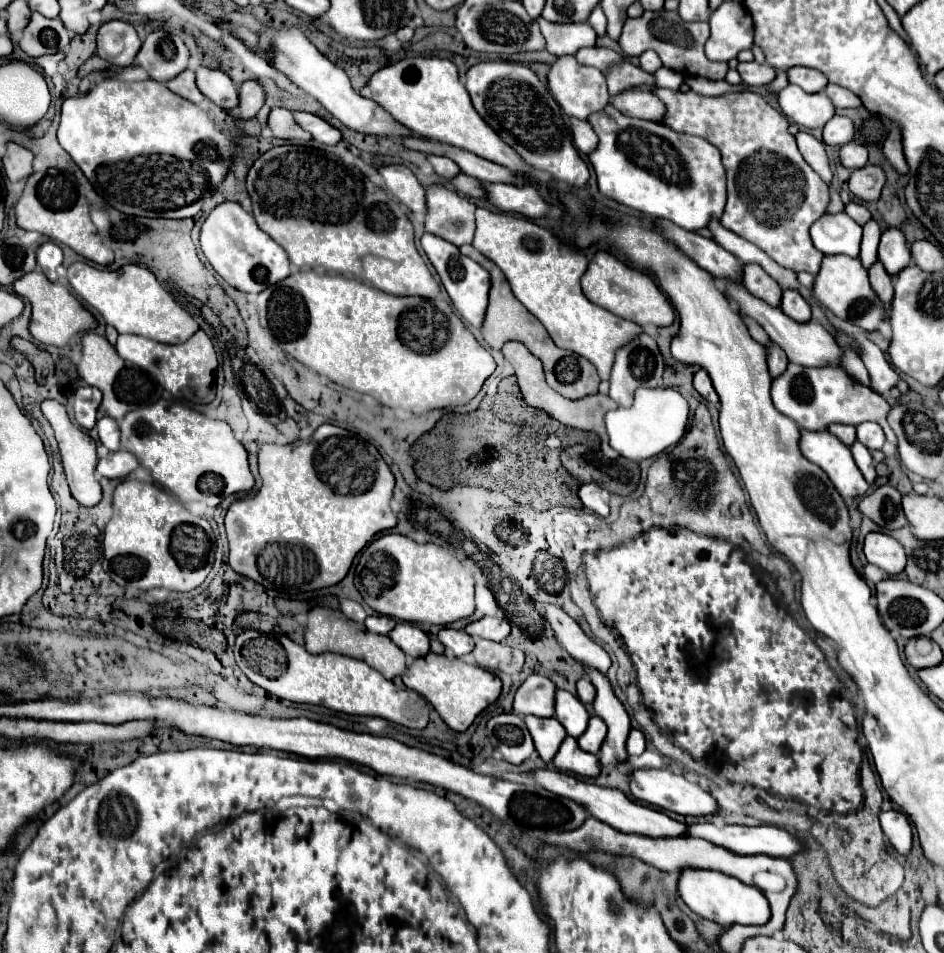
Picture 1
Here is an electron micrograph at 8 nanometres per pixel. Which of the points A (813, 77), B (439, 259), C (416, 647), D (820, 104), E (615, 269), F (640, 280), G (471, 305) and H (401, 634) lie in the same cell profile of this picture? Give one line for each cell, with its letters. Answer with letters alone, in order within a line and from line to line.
A
B G
C H
D
E F

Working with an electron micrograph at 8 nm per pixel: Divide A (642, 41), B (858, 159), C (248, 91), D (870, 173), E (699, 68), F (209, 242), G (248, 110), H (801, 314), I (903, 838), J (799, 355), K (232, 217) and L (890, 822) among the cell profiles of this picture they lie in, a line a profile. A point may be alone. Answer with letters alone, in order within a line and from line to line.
A E
B
C G
D
F K
H
I L
J

